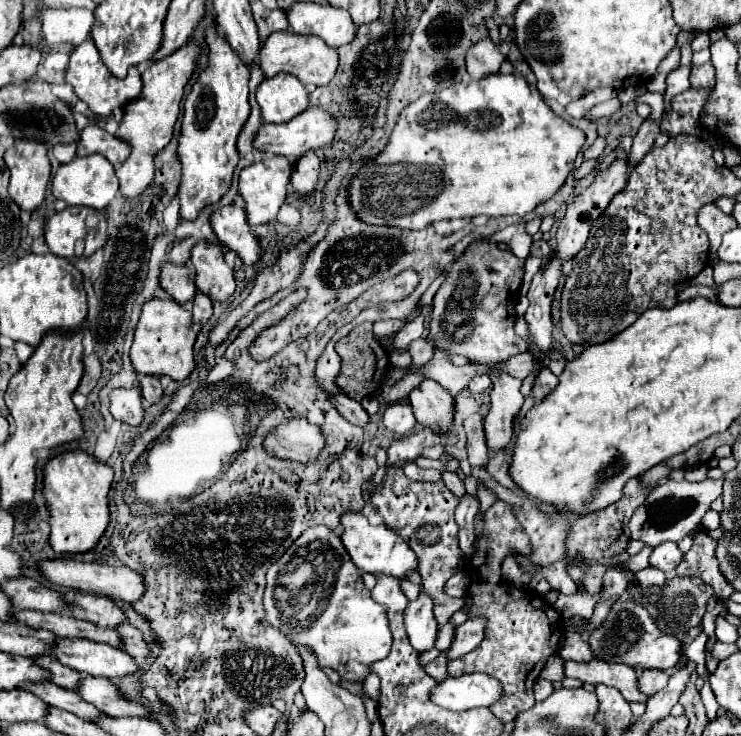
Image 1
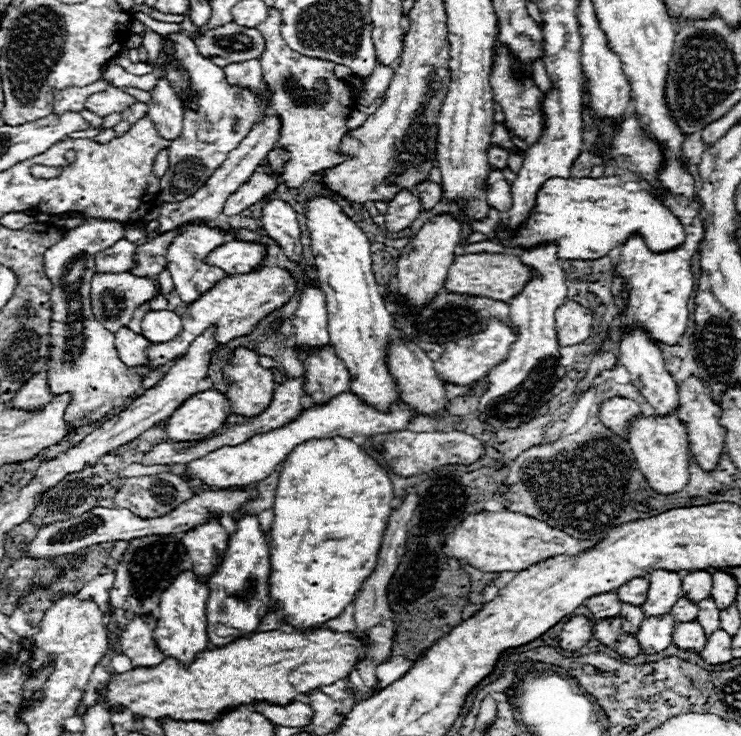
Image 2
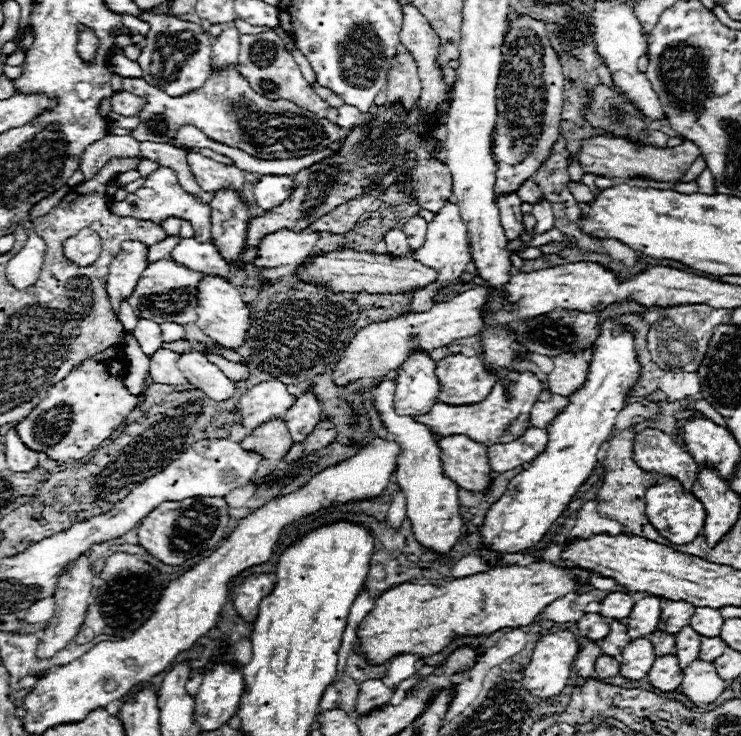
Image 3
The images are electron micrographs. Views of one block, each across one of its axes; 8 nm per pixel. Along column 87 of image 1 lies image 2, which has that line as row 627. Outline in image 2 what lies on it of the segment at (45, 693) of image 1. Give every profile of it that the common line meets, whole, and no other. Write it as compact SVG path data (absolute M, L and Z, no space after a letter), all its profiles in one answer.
M706 598L706 600L698 602L698 618L696 618L696 622L702 626L706 638L710 638L710 634L720 630L720 610L716 608L712 598Z

